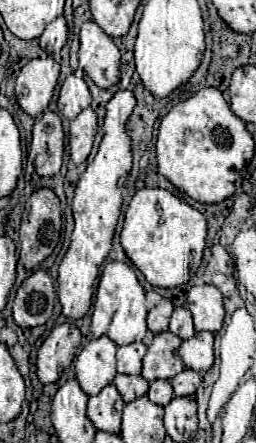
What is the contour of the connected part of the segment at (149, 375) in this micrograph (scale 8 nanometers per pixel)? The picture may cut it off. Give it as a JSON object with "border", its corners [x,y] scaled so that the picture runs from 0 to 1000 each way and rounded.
{"border":[[[672,749],[609,754],[563,804],[555,849],[586,862],[586,858],[617,858],[617,853],[664,858],[695,840],[711,840],[719,822],[695,804],[703,777],[711,777],[711,767]]]}

